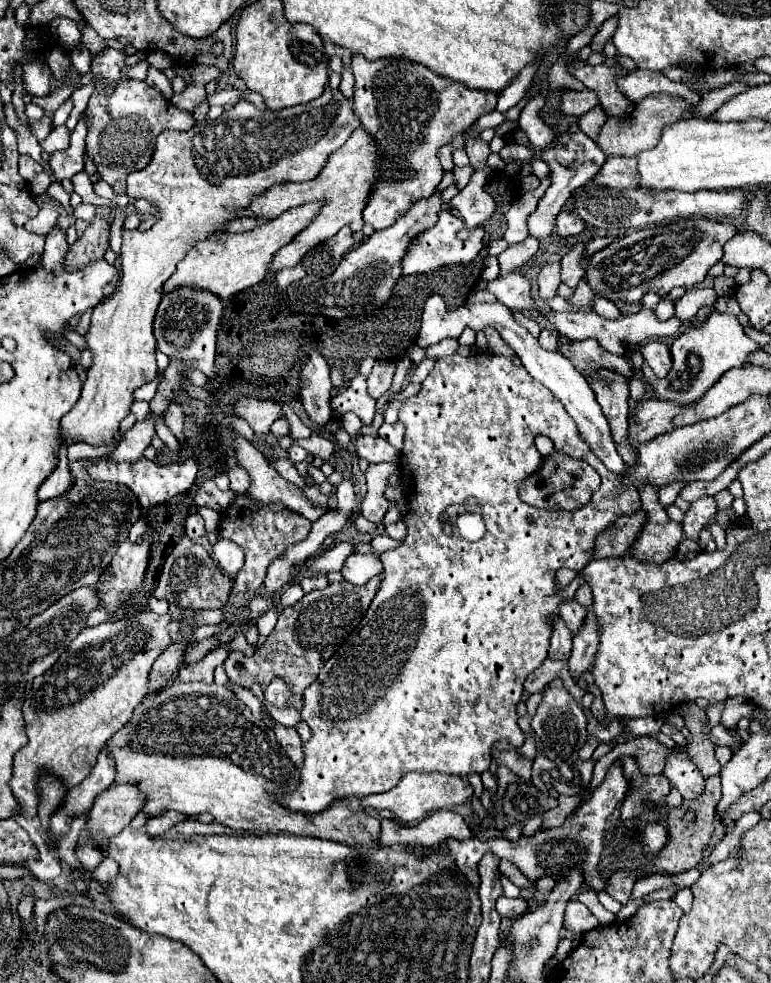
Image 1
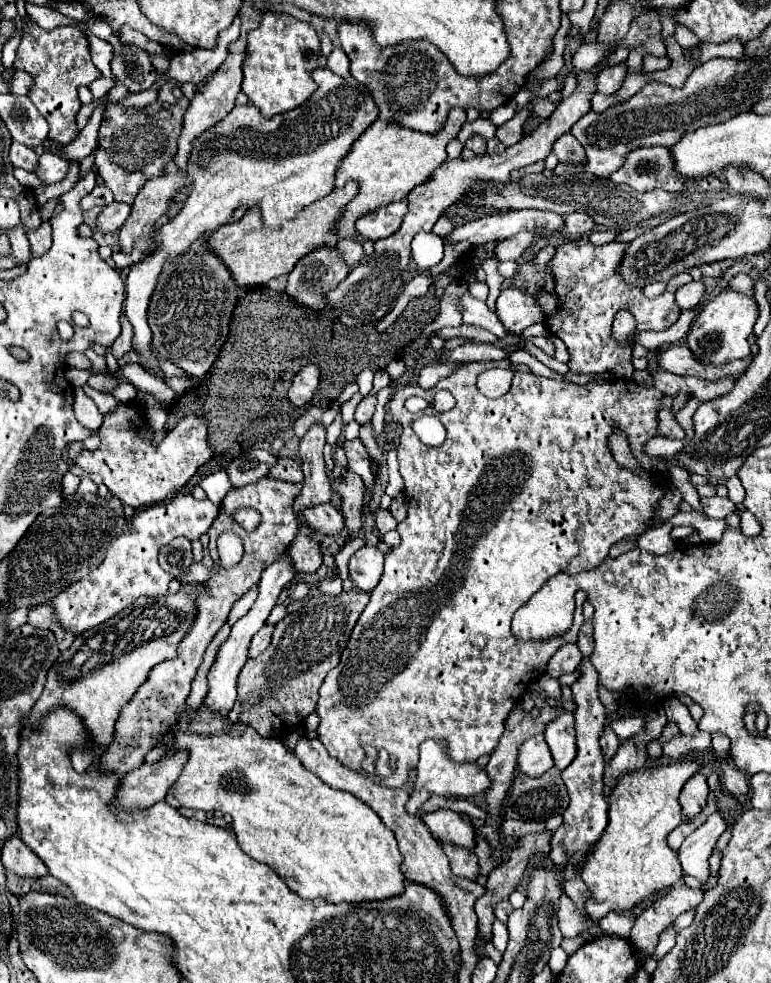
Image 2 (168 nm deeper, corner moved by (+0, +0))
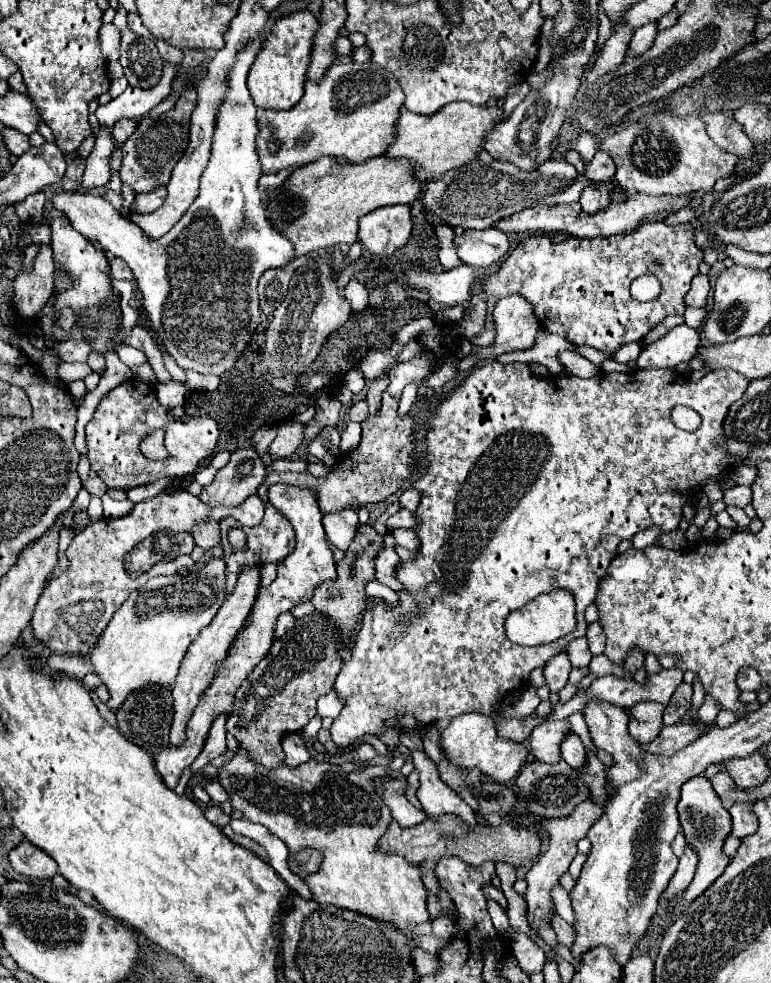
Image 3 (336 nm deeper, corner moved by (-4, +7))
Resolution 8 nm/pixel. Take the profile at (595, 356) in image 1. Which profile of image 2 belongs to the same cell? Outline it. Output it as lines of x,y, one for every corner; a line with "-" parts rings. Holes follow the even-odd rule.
578,238
566,242
556,248
556,256
546,264
546,268
538,268
534,260
528,260
518,266
510,286
526,292
528,296
536,298
544,310
544,326
552,336
558,336
570,352
570,370
576,374
596,374
596,372
614,372
618,378
632,378
634,366
630,364
632,358
632,344
638,332
642,330
666,330
670,328
678,316
680,308
676,306
674,294
680,286
692,280
690,272
680,272
674,276
666,290
656,298
646,298
642,288
630,288
620,278
618,266
624,258
628,242
612,242
604,246
594,246
586,238
-
622,308
628,308
636,318
636,332
628,336
628,344
620,344
612,336
612,320
614,314

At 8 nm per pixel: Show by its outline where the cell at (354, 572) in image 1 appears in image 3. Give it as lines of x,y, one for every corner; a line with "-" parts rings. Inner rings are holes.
384,545
384,547
378,551
376,559
374,559
376,579
378,579
380,583
384,583
386,587
394,589
394,591
400,591
400,583
398,583
396,577
394,577
394,567
396,567
398,563
400,563
400,557
398,557
396,551
394,551
392,547
388,547
388,545

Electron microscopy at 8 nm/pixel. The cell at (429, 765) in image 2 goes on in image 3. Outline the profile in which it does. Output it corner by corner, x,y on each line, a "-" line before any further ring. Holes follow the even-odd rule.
476,713
458,715
450,721
448,727
440,729
438,733
440,733
442,753
450,765
454,765
458,769
478,769
488,779
498,781
498,783
512,779
520,771
520,767
528,755
528,751
520,743
500,739
494,729
494,719
480,717
480,713
478,715

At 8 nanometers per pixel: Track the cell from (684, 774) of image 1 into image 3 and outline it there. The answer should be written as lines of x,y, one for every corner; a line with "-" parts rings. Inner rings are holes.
696,775
692,779
688,779
684,785
682,785
682,797
678,801
678,813
680,813
680,823
682,823
682,831
686,835
686,841
688,845
692,845
696,849
696,853
700,853
700,865
696,869
696,875
692,879
692,883
688,885
688,889
676,897
676,903
674,903
674,909
670,913
670,919
676,921
684,911
686,907
698,897
702,895
714,881
716,877
720,877
722,869
728,865
728,857
722,855
722,845
730,833
730,813
726,809
722,809
722,803
716,795
716,791
712,789
710,781
704,777
704,775

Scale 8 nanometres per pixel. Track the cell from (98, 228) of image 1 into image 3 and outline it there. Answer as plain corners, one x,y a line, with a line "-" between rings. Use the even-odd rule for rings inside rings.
156,187
150,193
140,193
134,199
134,213
152,213
154,209
158,209
164,203
166,197
166,187

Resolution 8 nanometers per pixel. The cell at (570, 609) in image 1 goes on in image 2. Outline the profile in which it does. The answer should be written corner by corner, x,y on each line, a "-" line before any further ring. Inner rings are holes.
584,622
582,628
580,628
580,634
578,634
578,648
582,652
582,656
590,656
592,650
594,650
594,638
592,638
592,622

